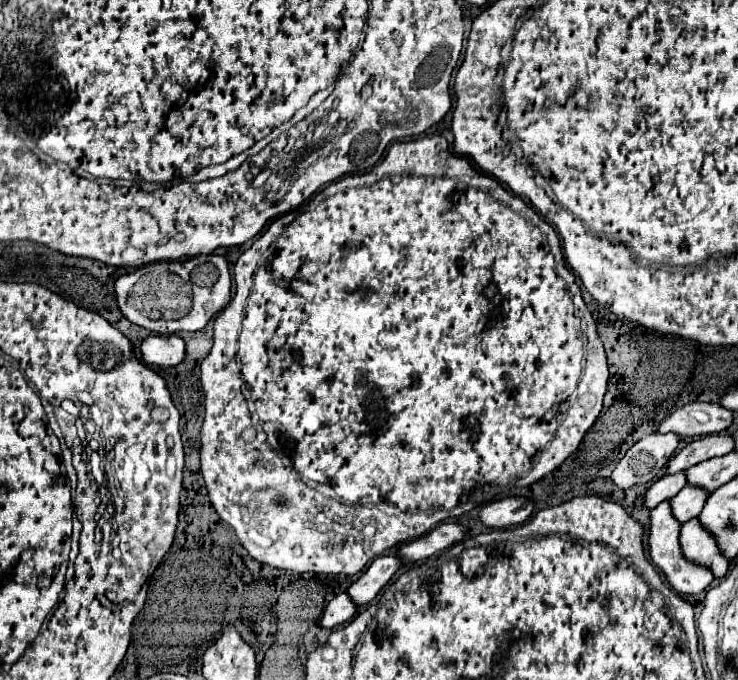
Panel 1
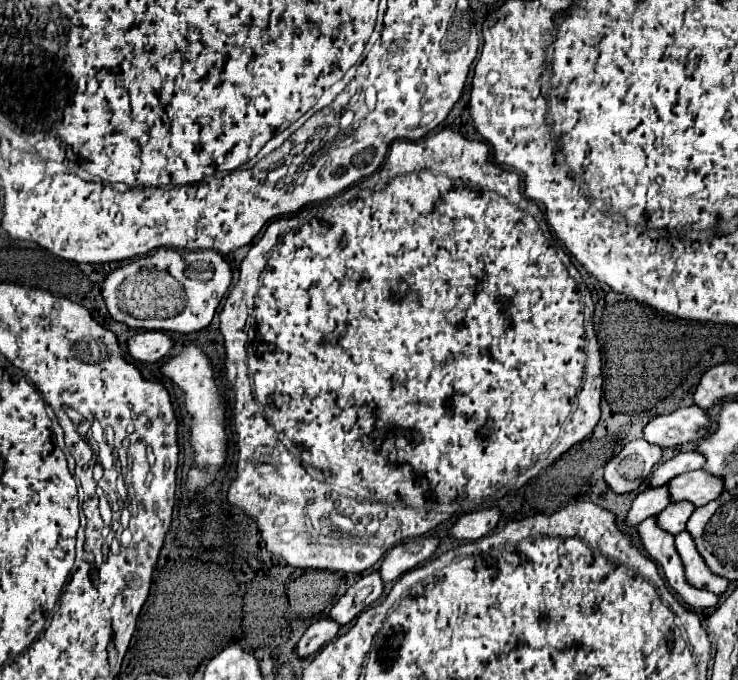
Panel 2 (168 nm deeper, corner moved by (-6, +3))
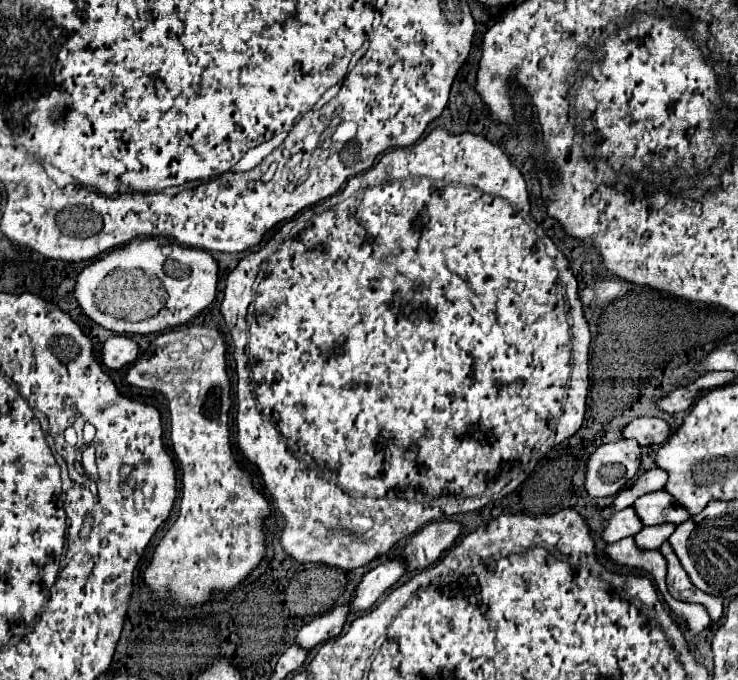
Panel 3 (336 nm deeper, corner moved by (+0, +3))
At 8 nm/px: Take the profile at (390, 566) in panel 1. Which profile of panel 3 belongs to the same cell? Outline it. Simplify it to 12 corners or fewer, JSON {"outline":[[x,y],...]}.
{"outline":[[350,602],[302,626],[296,642],[306,650],[342,632]]}

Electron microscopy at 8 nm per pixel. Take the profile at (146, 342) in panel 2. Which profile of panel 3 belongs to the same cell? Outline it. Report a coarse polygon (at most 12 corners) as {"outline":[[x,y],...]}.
{"outline":[[110,336],[102,346],[106,368],[124,368],[138,358],[128,336]]}

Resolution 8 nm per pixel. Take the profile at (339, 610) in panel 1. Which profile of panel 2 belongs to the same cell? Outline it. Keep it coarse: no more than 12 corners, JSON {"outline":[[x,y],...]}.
{"outline":[[330,618],[308,626],[296,654],[308,658],[336,638],[338,624]]}

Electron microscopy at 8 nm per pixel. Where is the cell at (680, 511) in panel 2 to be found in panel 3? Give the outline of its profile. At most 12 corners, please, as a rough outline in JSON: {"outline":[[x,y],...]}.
{"outline":[[674,524],[644,526],[634,536],[640,548],[660,548],[670,538]]}

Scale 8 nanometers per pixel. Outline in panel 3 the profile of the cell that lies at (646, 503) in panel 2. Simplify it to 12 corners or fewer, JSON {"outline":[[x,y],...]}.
{"outline":[[632,506],[610,518],[602,538],[608,544],[640,532],[640,516]]}

